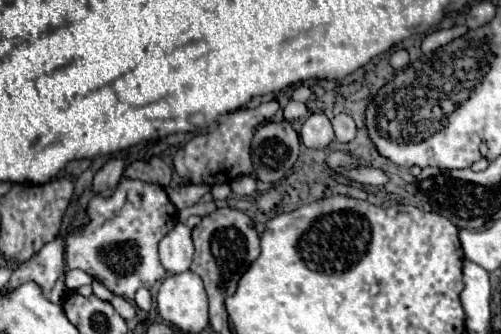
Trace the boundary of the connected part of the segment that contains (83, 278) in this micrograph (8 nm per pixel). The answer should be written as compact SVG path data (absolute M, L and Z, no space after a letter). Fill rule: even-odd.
M68 270L66 272L66 286L70 290L76 290L76 288L80 288L84 284L92 284L92 282L94 282L94 278L82 270Z

